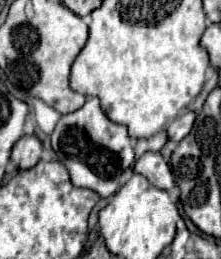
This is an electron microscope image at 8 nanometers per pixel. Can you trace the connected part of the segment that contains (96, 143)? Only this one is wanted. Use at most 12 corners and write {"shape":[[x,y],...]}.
{"shape":[[88,98],[52,150],[72,184],[110,198],[134,162],[128,128]]}

